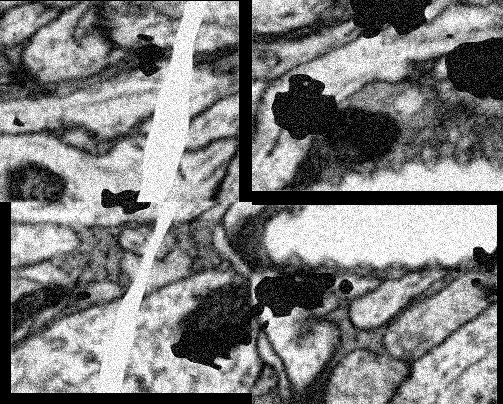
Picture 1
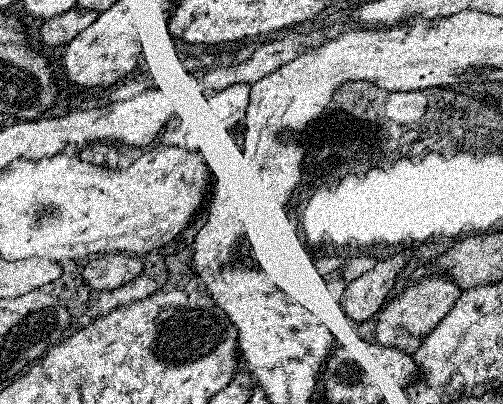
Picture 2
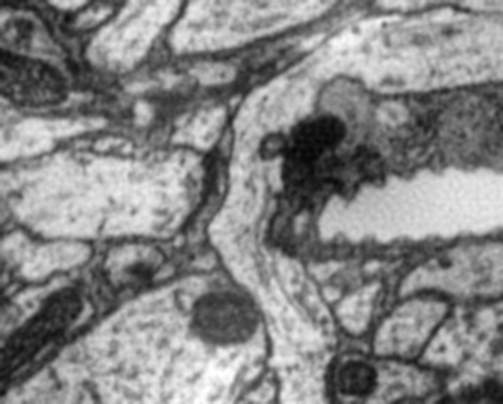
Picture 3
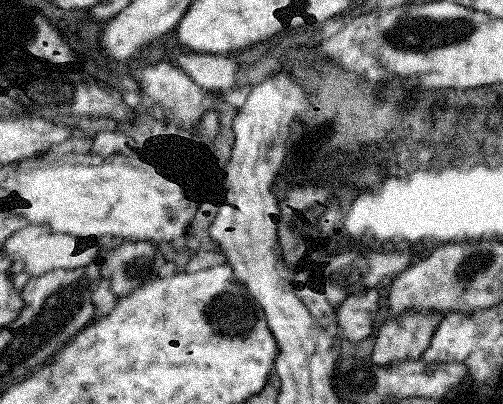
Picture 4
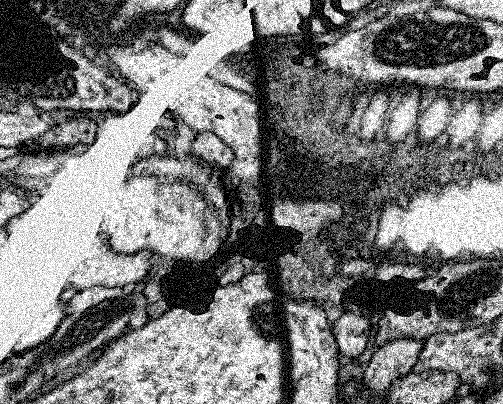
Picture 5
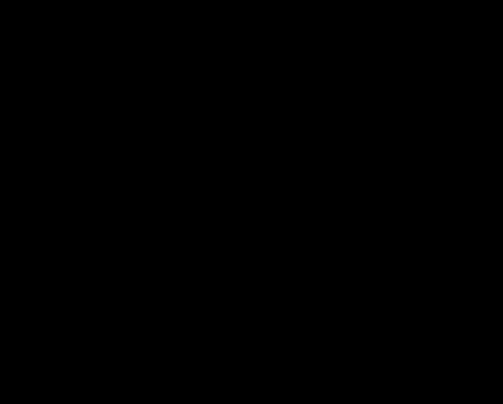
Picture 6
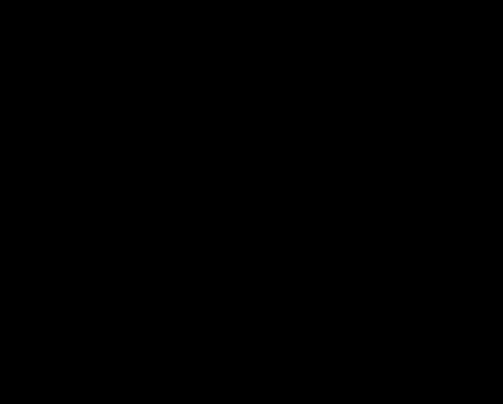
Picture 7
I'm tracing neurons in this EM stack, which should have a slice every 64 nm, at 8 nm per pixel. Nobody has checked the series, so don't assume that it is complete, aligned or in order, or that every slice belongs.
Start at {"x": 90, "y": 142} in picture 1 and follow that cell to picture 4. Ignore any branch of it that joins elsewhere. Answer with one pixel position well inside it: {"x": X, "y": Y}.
{"x": 106, "y": 143}

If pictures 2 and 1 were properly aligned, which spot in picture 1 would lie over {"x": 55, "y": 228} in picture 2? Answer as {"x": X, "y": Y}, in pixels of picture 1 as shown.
{"x": 50, "y": 201}

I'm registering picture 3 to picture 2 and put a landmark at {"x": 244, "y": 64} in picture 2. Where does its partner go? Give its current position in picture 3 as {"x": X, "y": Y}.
{"x": 234, "y": 74}

